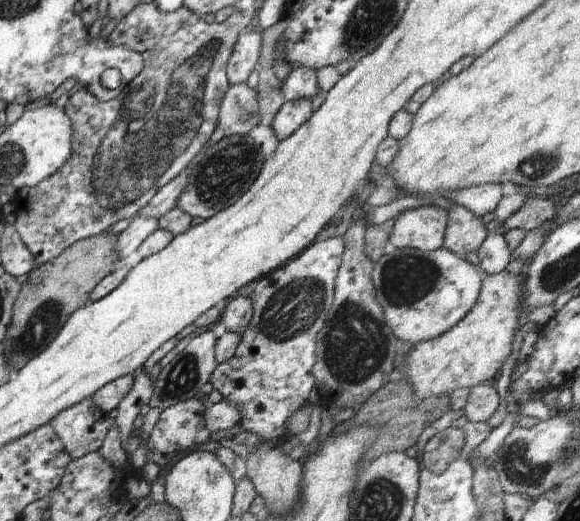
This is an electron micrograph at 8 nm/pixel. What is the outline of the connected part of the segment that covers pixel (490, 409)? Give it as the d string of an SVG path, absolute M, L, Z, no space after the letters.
M484 383L470 388L470 395L466 401L464 415L468 421L476 423L487 423L488 419L494 415L498 405L500 405L500 397L495 387L490 383Z

